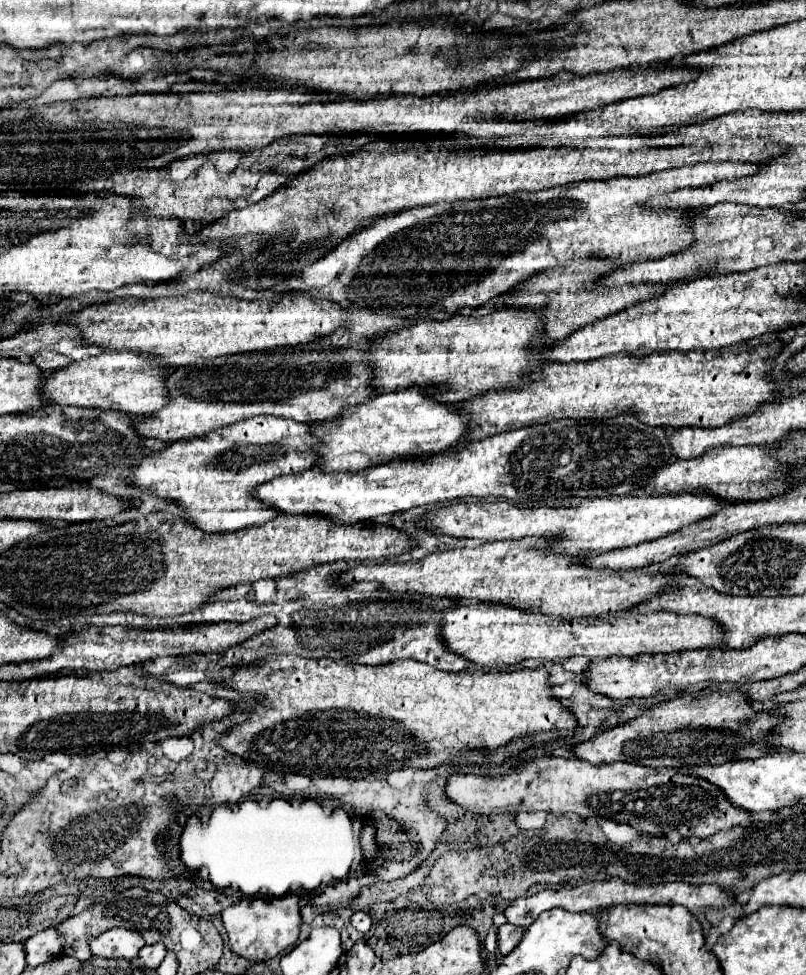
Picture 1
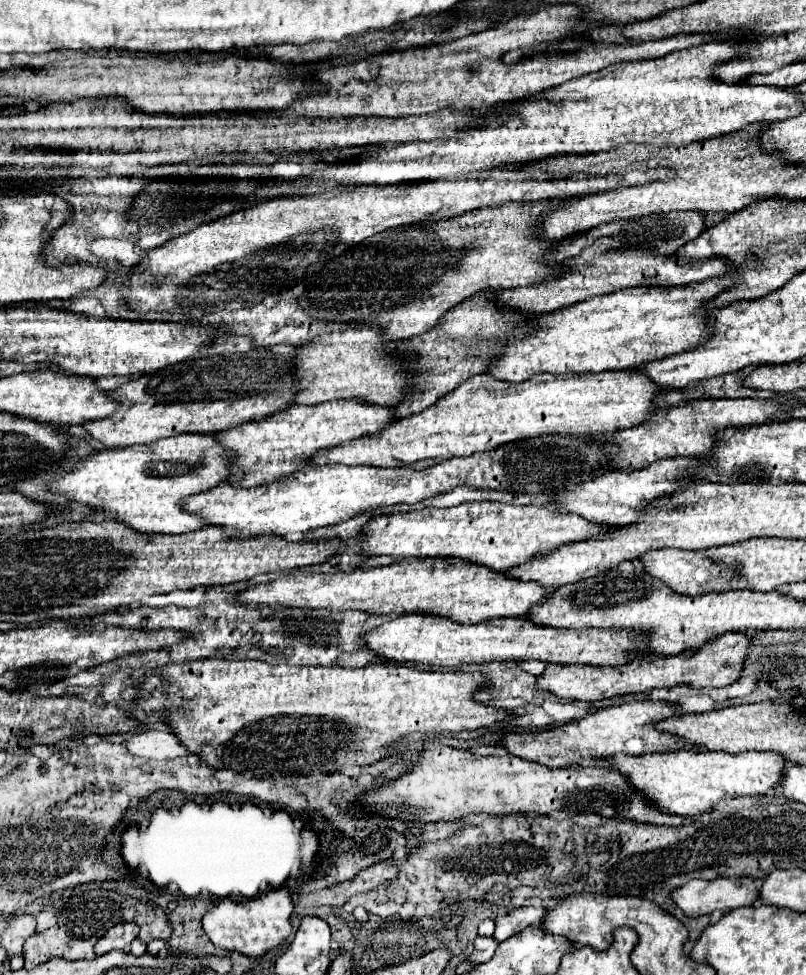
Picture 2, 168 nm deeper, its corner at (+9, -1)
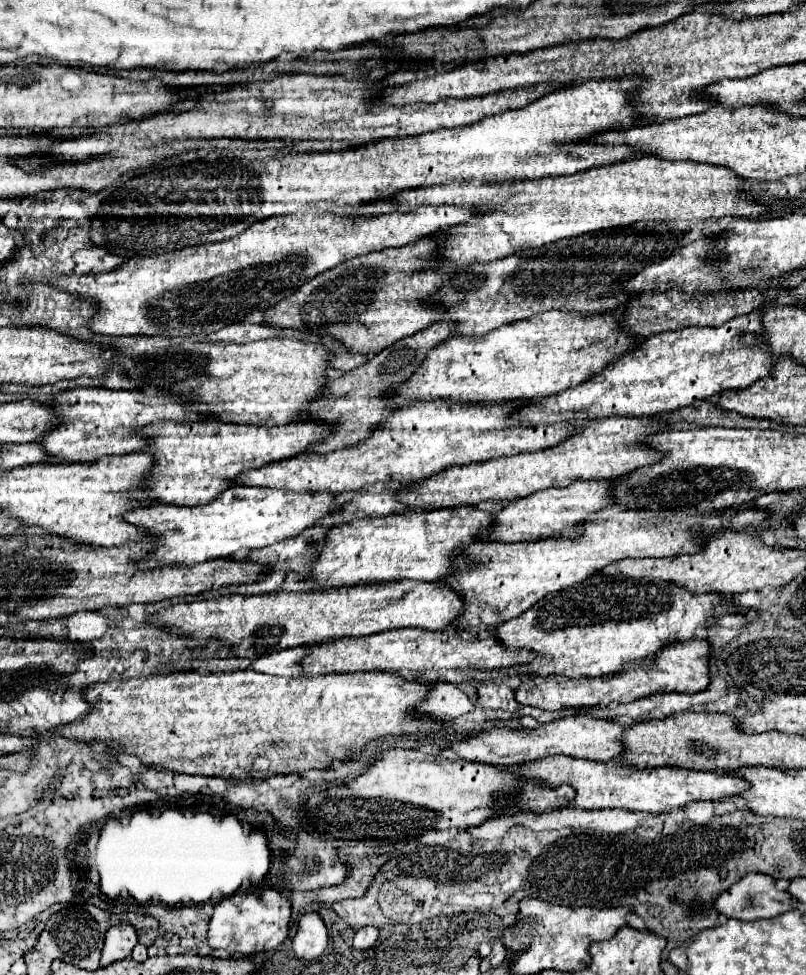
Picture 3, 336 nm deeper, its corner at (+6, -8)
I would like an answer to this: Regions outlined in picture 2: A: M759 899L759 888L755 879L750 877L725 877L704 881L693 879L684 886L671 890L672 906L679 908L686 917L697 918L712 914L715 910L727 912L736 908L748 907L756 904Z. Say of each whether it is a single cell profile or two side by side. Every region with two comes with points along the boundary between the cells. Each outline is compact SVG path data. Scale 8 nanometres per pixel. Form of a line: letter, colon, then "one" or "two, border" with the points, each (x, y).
A: one

